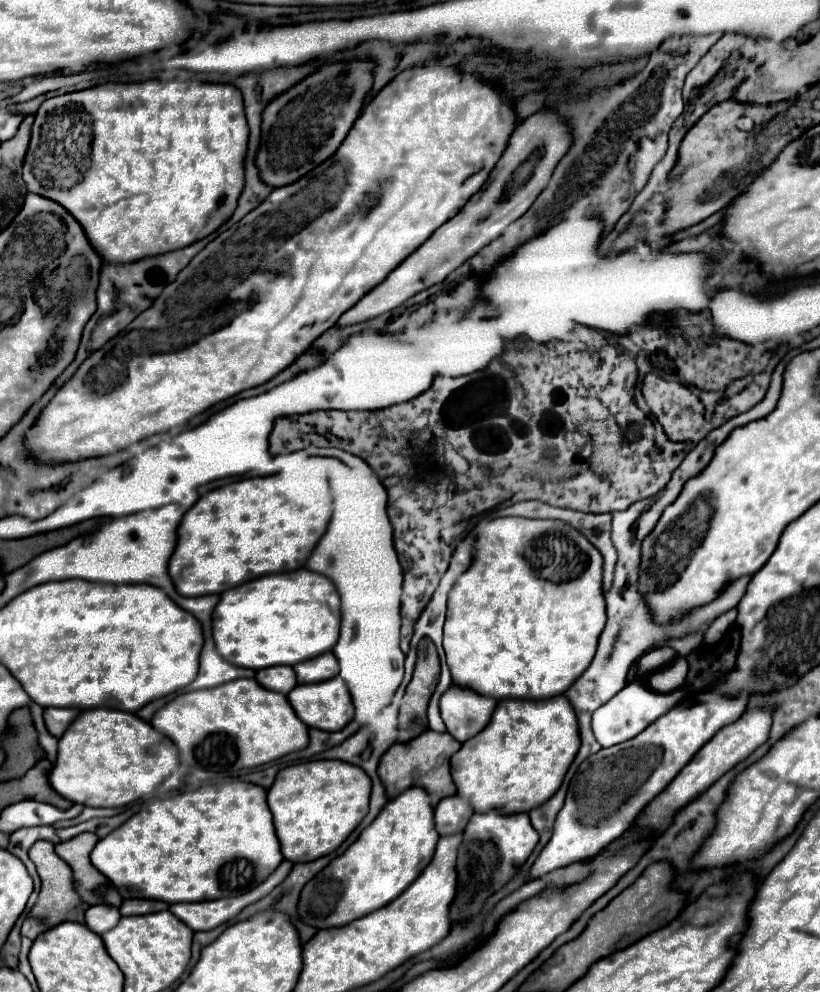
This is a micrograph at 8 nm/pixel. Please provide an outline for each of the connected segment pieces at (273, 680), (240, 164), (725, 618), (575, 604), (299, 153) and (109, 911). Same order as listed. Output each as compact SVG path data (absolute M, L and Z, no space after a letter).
M273 666L257 672L257 682L269 690L289 694L297 686L297 678L291 666Z
M139 82L139 84L105 84L95 86L81 92L71 92L65 96L49 98L41 104L39 112L35 114L33 122L33 136L31 146L25 156L25 164L21 168L21 178L27 186L27 192L39 194L43 198L49 198L57 204L61 204L85 230L85 236L89 244L95 248L95 252L111 264L131 264L141 258L149 256L161 256L167 252L175 252L181 248L187 248L209 234L213 234L221 224L225 224L235 208L237 200L243 192L245 184L245 152L247 152L247 138L249 138L249 126L243 112L243 100L241 92L237 88L227 84L199 84L199 82Z
M735 608L729 610L729 612L725 612L723 616L719 616L719 618L707 628L707 632L705 632L705 636L703 636L703 644L715 646L715 644L723 638L725 630L735 622L735 616L737 616L737 610L735 610Z
M495 518L491 520L483 532L477 538L477 548L473 552L473 564L469 570L457 580L453 590L449 592L449 604L447 604L447 620L445 620L445 636L443 636L443 648L447 654L447 666L453 676L453 684L459 688L473 690L483 696L491 696L497 700L503 698L525 698L525 700L545 700L559 696L569 690L573 680L585 672L589 666L589 660L593 660L597 650L597 638L605 626L605 600L601 590L601 572L603 572L603 556L601 552L575 528L569 528L567 524L561 524L557 520L529 520L529 518Z
M369 60L323 66L297 84L297 88L291 88L269 102L269 108L263 112L263 138L255 158L265 184L279 188L297 182L339 148L353 122L359 118L363 98L371 88L371 70L373 64Z
M91 906L85 912L85 924L95 934L105 934L107 930L115 928L119 918L121 918L121 914L115 906Z

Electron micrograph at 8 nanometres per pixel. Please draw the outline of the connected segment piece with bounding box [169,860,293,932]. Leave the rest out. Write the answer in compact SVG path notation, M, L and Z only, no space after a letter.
M283 860L277 870L263 880L263 884L255 886L253 890L239 894L239 896L231 896L231 898L219 898L219 900L207 900L207 902L193 902L193 904L173 904L169 910L185 924L189 924L191 930L213 930L229 920L233 920L245 906L265 898L277 884L281 884L281 880L285 880L285 876L291 872L289 860Z

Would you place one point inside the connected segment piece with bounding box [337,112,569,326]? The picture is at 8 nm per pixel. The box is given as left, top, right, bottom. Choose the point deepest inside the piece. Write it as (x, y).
(532, 152)

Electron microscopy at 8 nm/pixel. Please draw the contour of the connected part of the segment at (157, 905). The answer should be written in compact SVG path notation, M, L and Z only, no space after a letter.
M123 900L121 904L121 914L123 916L135 916L135 914L151 914L151 912L161 912L167 910L169 904L161 900Z

